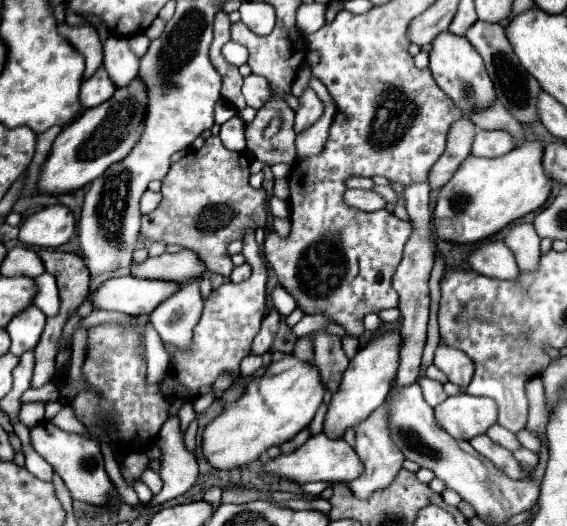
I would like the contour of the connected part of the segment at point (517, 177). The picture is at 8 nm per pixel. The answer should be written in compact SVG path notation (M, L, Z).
M523 142L499 158L465 158L439 192L433 212L435 238L451 244L475 244L541 208L551 194L551 180L541 166L541 156L541 142Z

